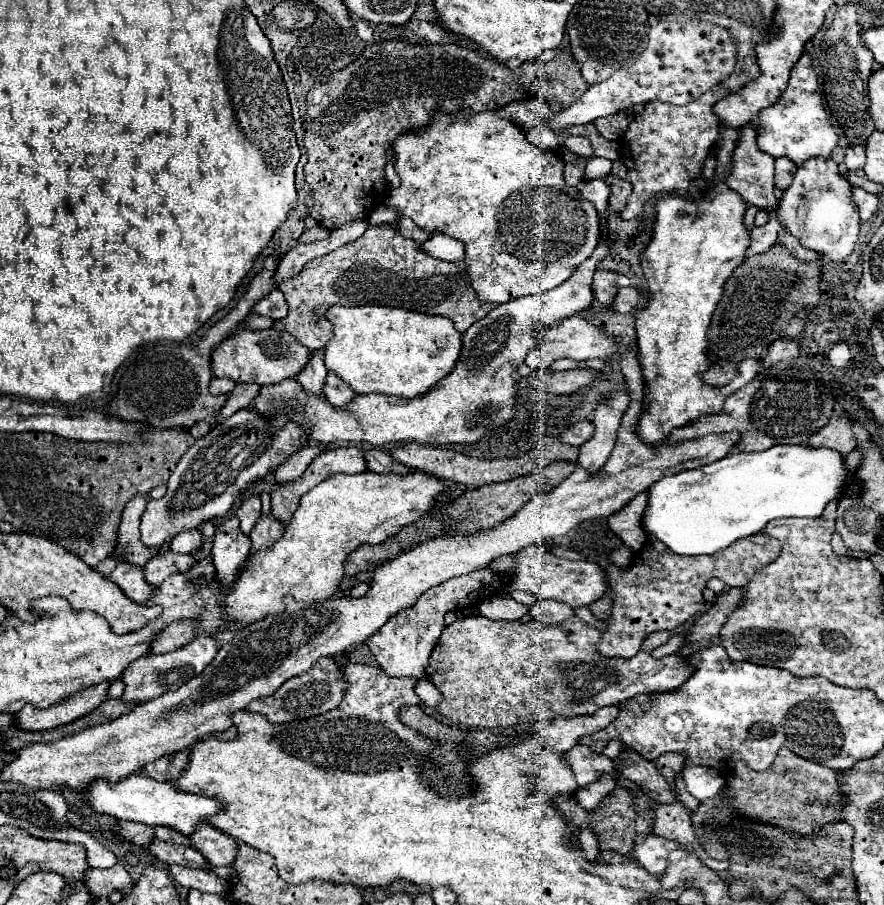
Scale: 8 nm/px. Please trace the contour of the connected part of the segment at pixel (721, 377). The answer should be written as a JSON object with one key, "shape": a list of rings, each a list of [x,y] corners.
{"shape":[[[774,244],[768,252],[758,254],[758,256],[748,256],[742,266],[738,266],[724,286],[724,296],[720,304],[716,306],[716,312],[712,316],[710,324],[710,346],[714,354],[718,356],[718,362],[702,374],[704,382],[712,386],[722,386],[728,384],[736,376],[736,366],[744,358],[764,358],[770,344],[778,338],[798,338],[804,330],[806,318],[808,318],[808,308],[814,308],[818,298],[820,298],[820,272],[822,262],[820,258],[814,262],[800,262],[794,258],[784,246]]]}

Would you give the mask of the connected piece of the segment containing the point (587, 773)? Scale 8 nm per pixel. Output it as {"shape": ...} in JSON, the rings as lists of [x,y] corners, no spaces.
{"shape":[[[582,744],[568,750],[564,754],[564,760],[572,768],[578,786],[588,786],[588,784],[596,782],[598,778],[602,778],[604,774],[618,776],[616,774],[616,762],[612,762],[604,754],[592,752],[588,746],[582,746]]]}

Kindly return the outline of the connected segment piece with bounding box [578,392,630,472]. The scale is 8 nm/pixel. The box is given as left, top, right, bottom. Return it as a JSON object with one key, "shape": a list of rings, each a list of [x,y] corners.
{"shape":[[[614,392],[606,402],[598,404],[594,410],[594,434],[580,446],[578,464],[588,472],[598,472],[616,444],[616,432],[624,412],[628,410],[630,396],[622,392]]]}

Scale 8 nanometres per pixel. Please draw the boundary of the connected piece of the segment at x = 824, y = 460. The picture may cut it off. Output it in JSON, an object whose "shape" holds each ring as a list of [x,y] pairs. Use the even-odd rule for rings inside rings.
{"shape":[[[776,444],[764,452],[736,452],[728,454],[722,460],[704,464],[702,468],[678,472],[672,476],[664,476],[656,486],[652,486],[650,500],[646,512],[642,516],[644,532],[662,540],[672,552],[684,556],[700,556],[714,554],[722,548],[728,548],[740,538],[758,534],[770,520],[804,516],[818,518],[824,508],[832,500],[840,500],[842,496],[860,496],[862,486],[856,482],[856,472],[848,470],[846,460],[840,452],[830,448],[814,448],[814,446],[790,446]]]}

